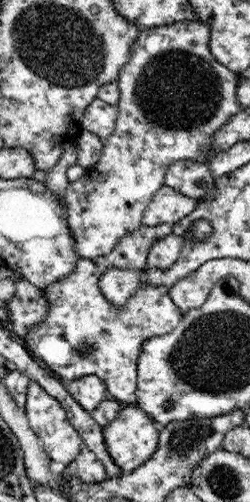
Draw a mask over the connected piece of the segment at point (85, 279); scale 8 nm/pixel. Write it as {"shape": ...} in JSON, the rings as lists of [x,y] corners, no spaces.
{"shape":[[[169,223],[156,224],[155,227],[141,225],[119,239],[119,243],[116,243],[111,253],[93,259],[80,257],[68,275],[43,288],[43,297],[48,303],[48,311],[29,331],[25,346],[33,357],[54,372],[60,380],[75,381],[86,375],[97,375],[105,382],[108,393],[115,396],[115,400],[121,405],[135,404],[138,395],[138,362],[144,343],[151,338],[173,332],[182,321],[184,314],[171,299],[167,284],[143,282],[131,296],[128,296],[123,305],[117,306],[110,303],[102,294],[99,278],[107,269],[147,271],[149,248],[157,240],[169,234],[173,234],[172,224]]]}

